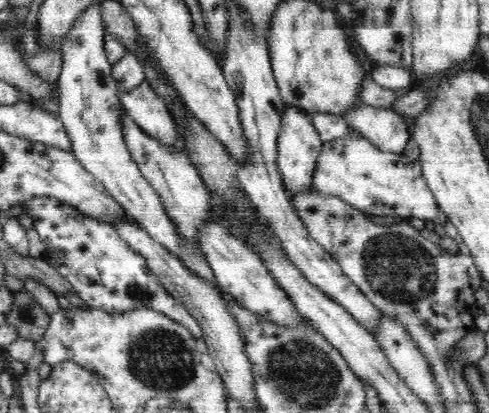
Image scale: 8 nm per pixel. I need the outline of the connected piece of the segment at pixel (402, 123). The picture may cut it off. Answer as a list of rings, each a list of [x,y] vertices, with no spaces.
[[[361,104],[342,116],[351,129],[381,151],[404,153],[411,131],[407,118],[402,115],[391,109]]]

